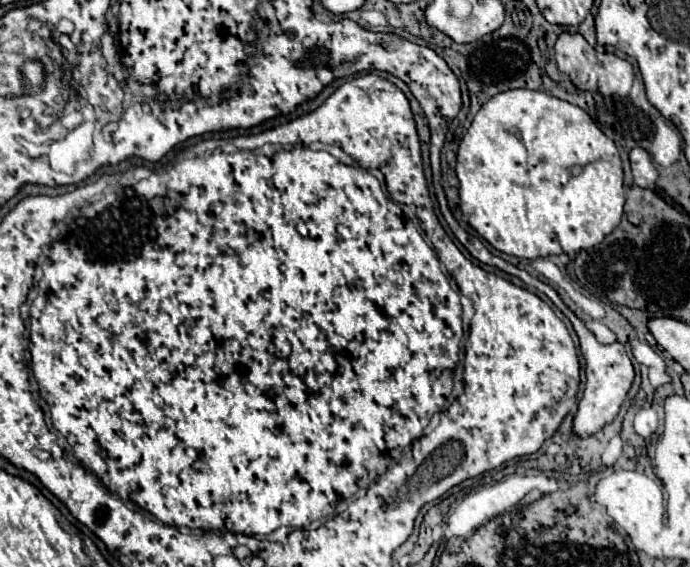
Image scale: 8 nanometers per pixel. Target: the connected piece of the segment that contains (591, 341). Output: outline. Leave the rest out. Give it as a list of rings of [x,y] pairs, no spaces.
[[[491,254],[491,258],[487,258],[485,264],[491,264],[491,266],[495,266],[495,268],[499,268],[499,270],[511,274],[511,276],[521,278],[527,286],[537,288],[539,292],[543,292],[545,296],[549,296],[549,300],[571,320],[571,324],[573,324],[573,328],[575,328],[575,332],[577,332],[577,336],[579,336],[580,350],[583,352],[583,358],[585,360],[585,374],[587,374],[583,398],[581,398],[581,402],[579,402],[579,410],[577,410],[575,420],[573,420],[573,430],[575,430],[575,434],[585,438],[585,436],[591,436],[591,434],[595,434],[597,430],[601,430],[605,424],[613,422],[613,418],[617,416],[621,404],[625,402],[625,396],[627,396],[627,392],[629,392],[629,388],[631,388],[631,382],[633,382],[633,376],[635,376],[633,364],[631,364],[631,360],[629,360],[629,356],[627,356],[627,352],[625,352],[625,346],[619,344],[619,342],[613,342],[613,344],[607,344],[607,346],[605,346],[605,344],[599,344],[597,338],[593,336],[593,332],[589,332],[589,330],[585,328],[585,324],[563,304],[563,300],[559,298],[559,294],[557,294],[549,284],[533,278],[531,274],[527,274],[525,270],[519,270],[519,268],[513,264],[507,264],[505,260],[501,260],[501,258],[495,256],[495,254]]]

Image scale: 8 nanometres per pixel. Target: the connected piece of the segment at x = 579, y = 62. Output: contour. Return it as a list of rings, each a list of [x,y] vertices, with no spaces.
[[[563,32],[557,42],[555,42],[555,60],[557,66],[563,74],[567,74],[571,78],[571,82],[579,88],[579,90],[589,90],[595,92],[595,86],[601,94],[617,94],[617,96],[629,96],[631,92],[631,84],[633,84],[633,66],[627,60],[617,58],[615,54],[601,54],[587,44],[587,40],[581,34],[571,34],[571,32]]]

